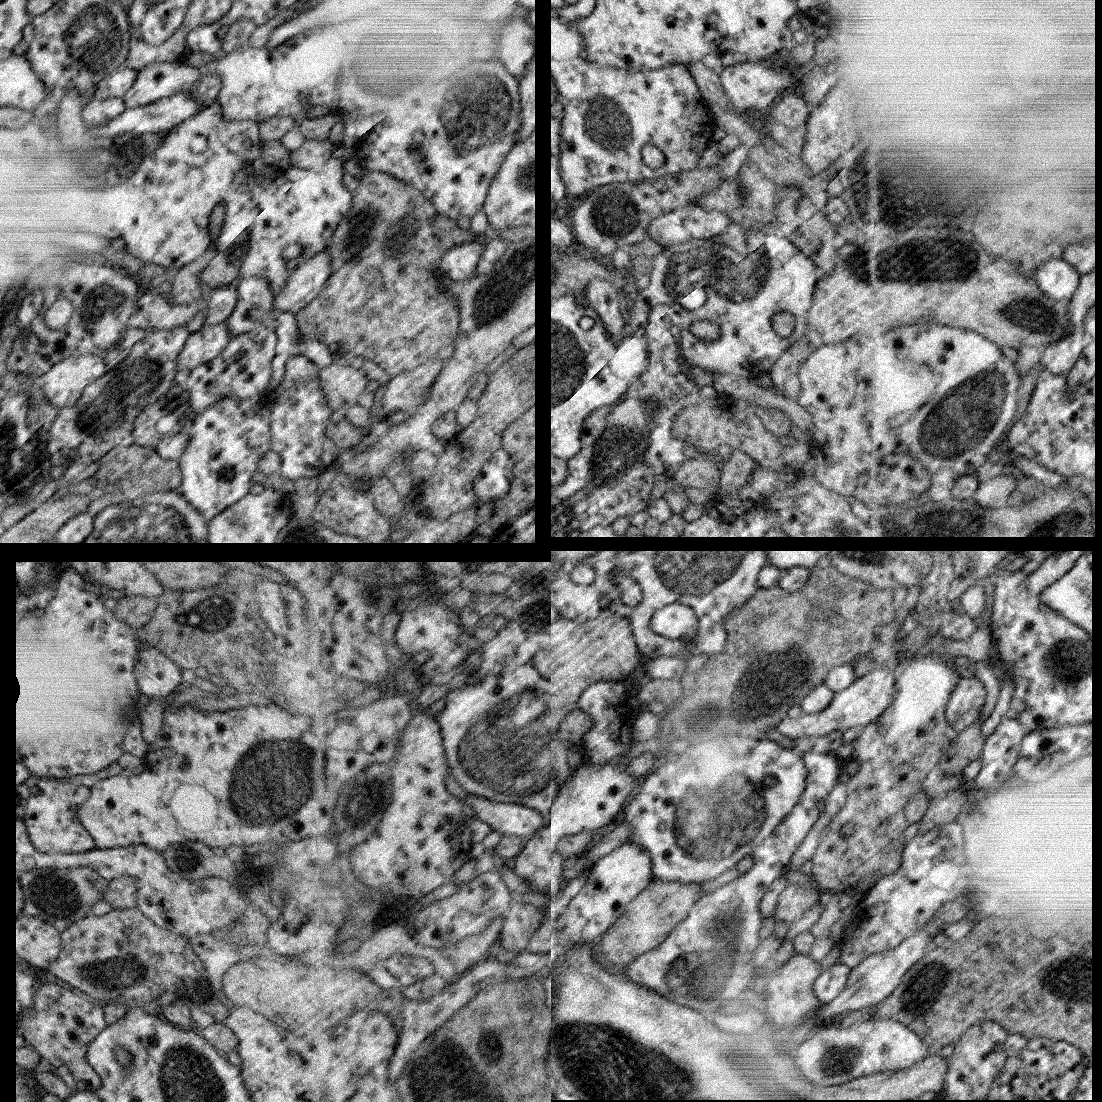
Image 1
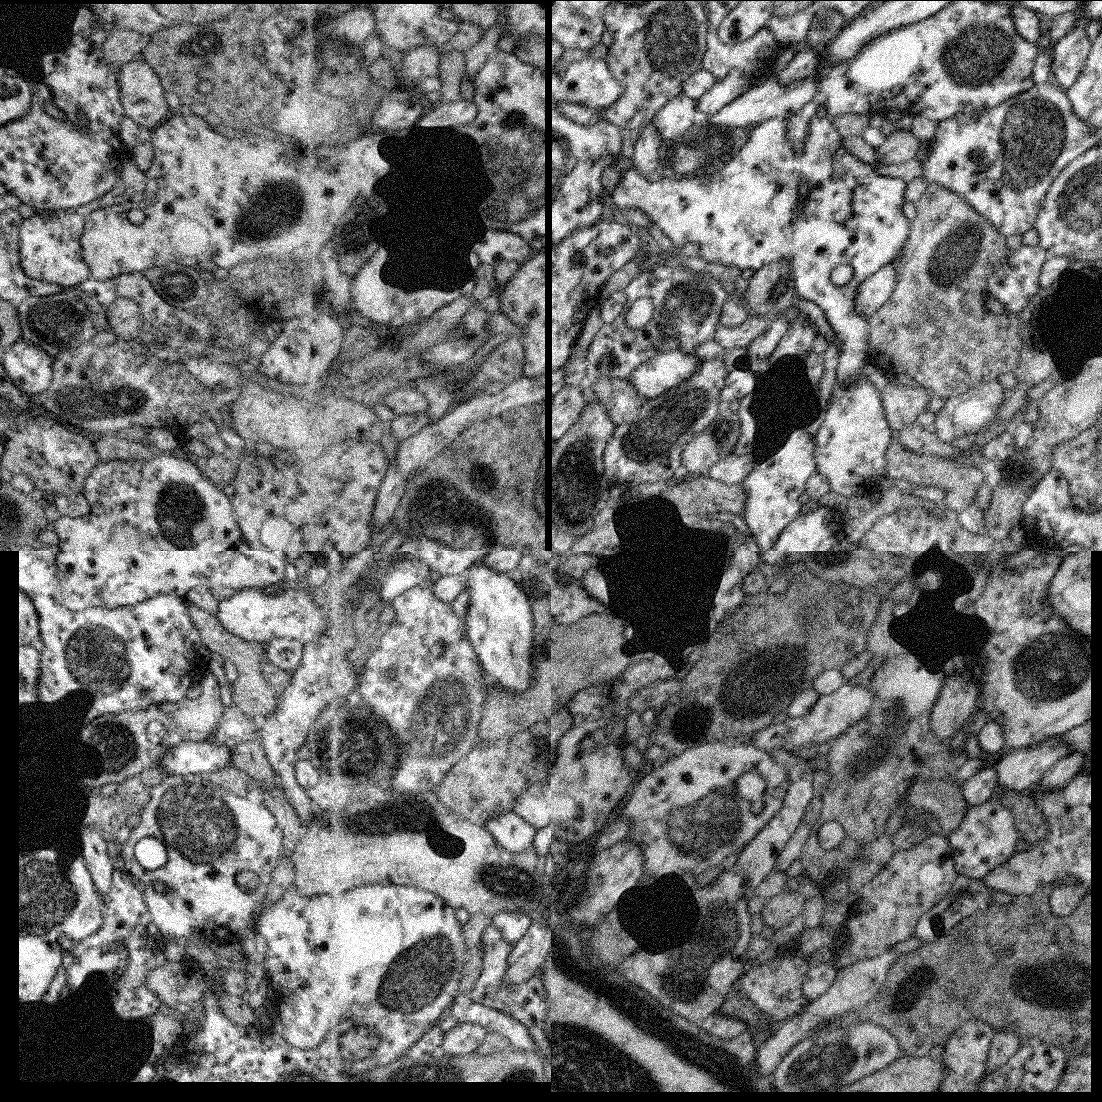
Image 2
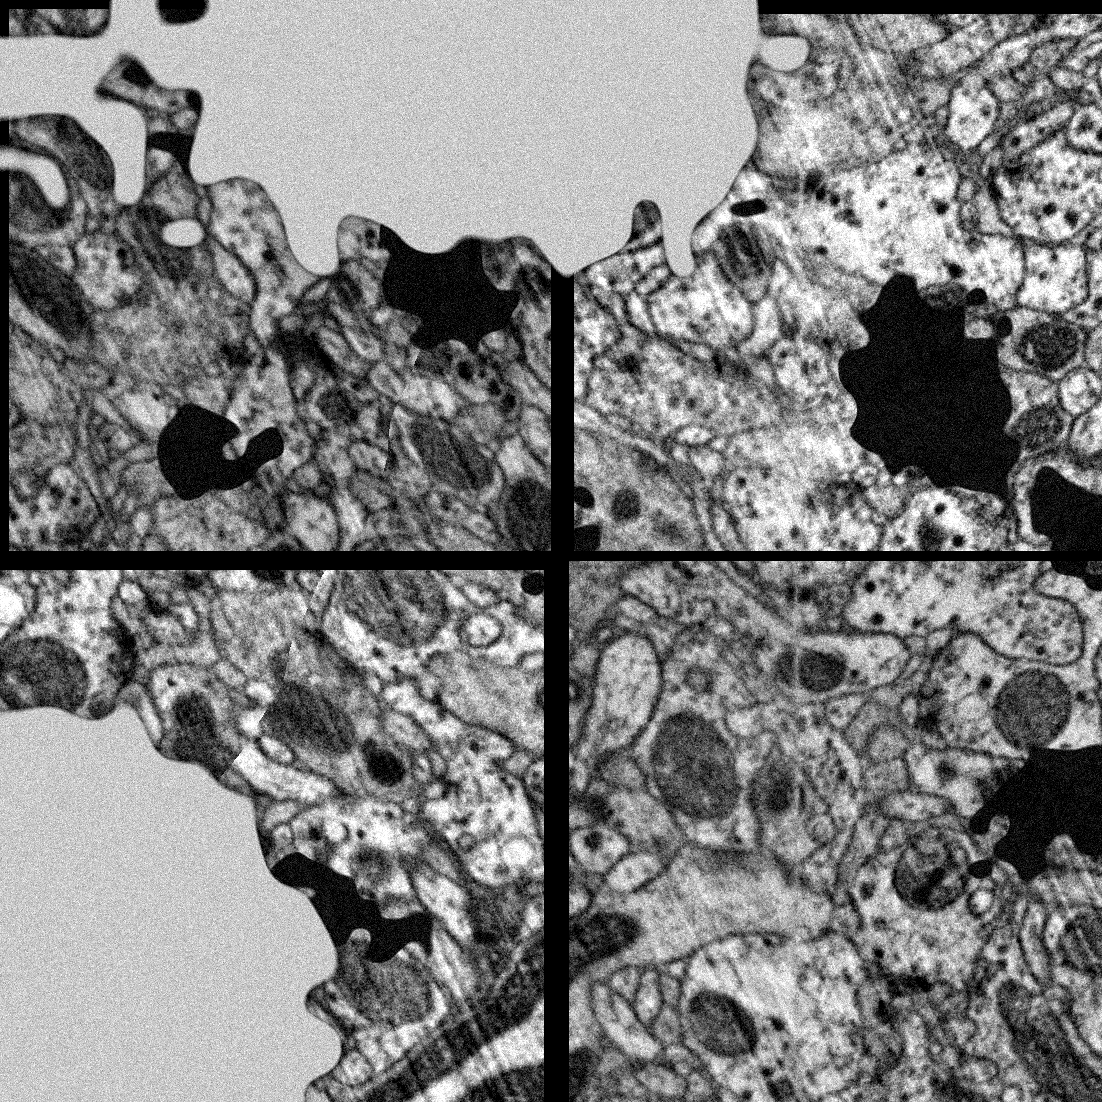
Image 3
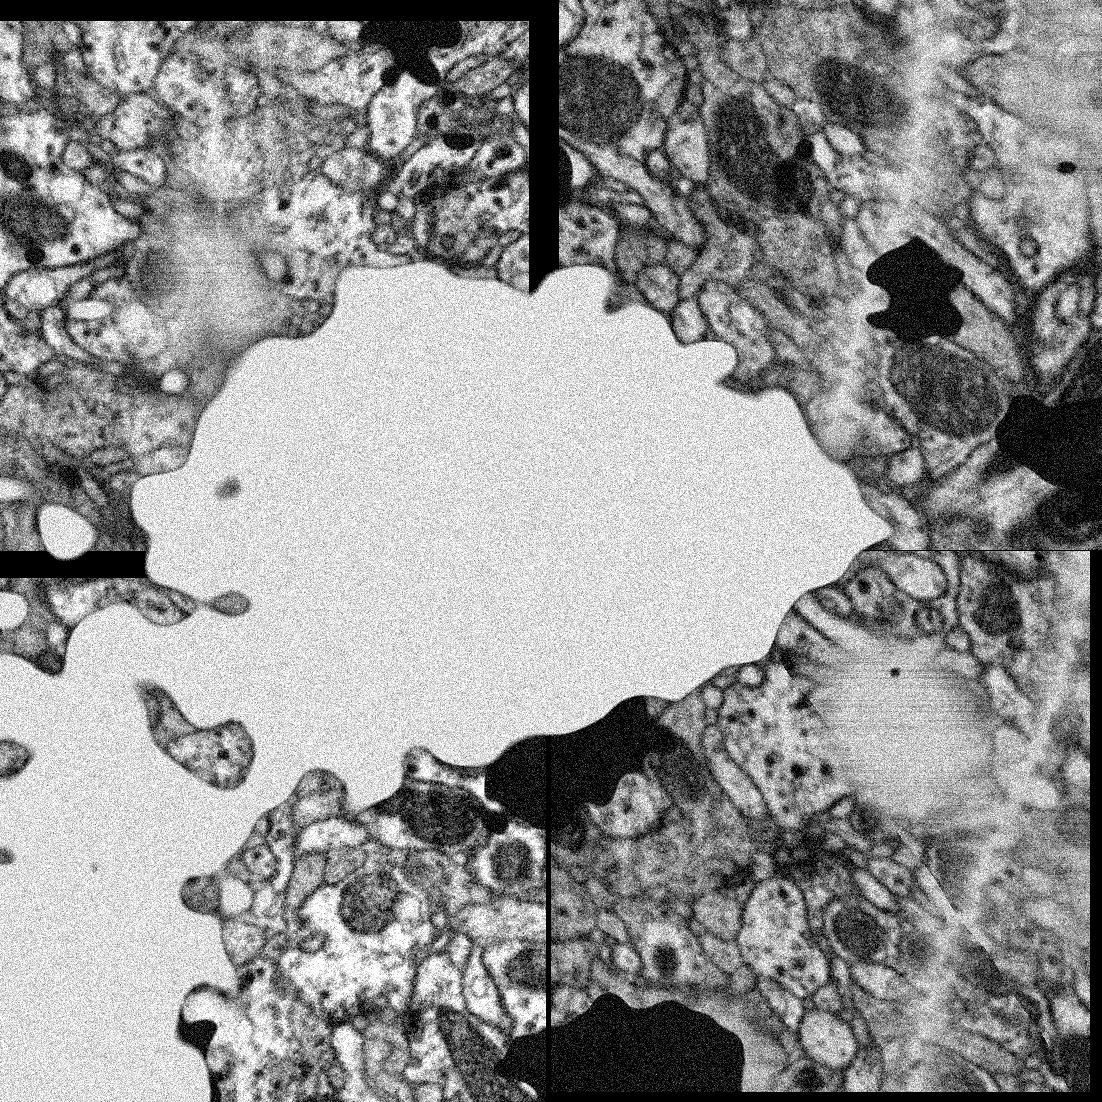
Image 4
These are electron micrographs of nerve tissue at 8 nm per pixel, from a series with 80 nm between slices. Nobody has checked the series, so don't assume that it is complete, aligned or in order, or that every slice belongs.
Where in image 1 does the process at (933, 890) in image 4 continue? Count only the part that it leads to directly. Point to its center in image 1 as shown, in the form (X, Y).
(75, 378)

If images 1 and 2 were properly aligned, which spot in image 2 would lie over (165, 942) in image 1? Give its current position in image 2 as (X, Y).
(156, 371)

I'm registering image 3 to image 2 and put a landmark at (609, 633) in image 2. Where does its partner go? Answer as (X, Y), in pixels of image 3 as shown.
(466, 678)

